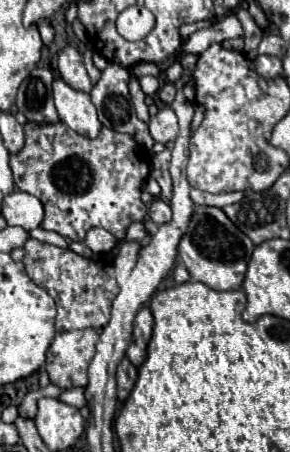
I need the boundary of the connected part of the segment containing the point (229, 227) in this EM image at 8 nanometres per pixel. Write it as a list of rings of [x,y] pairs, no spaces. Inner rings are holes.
[[[197,205],[191,215],[189,229],[179,243],[179,257],[191,273],[191,279],[201,281],[217,291],[231,291],[241,289],[253,247],[253,241],[233,225],[233,221],[223,213],[223,209]]]

